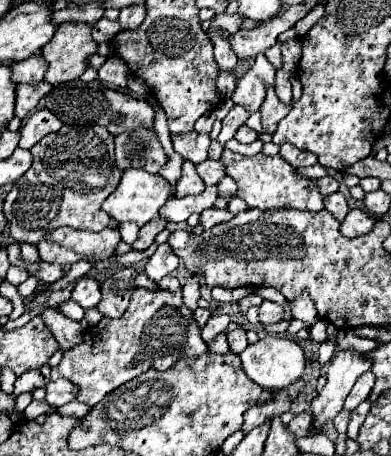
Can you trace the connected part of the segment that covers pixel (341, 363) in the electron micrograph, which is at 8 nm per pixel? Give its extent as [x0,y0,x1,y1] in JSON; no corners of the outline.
[310,352,370,436]

